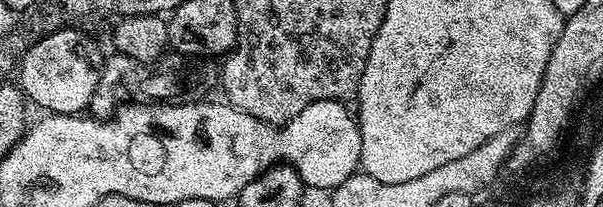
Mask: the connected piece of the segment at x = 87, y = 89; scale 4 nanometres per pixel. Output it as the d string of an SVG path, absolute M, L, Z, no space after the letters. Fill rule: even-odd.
M60 26L48 30L41 40L33 39L20 57L18 87L29 101L45 113L75 116L83 113L94 96L102 63L102 51L84 32ZM57 31L57 32L56 32Z

